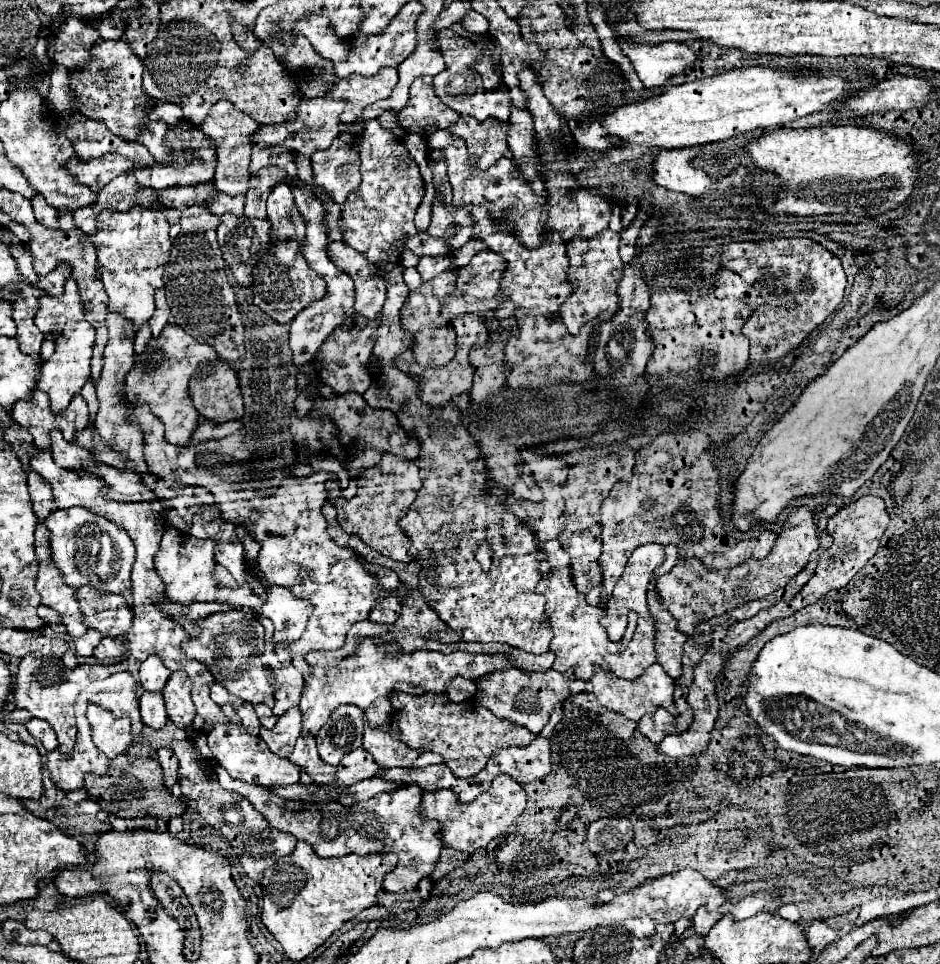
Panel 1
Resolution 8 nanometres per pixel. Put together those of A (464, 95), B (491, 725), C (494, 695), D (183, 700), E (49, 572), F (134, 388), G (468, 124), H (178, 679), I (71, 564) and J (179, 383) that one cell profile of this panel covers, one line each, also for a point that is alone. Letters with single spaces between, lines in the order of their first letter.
A
B
C
D H
E
F J
G
I

